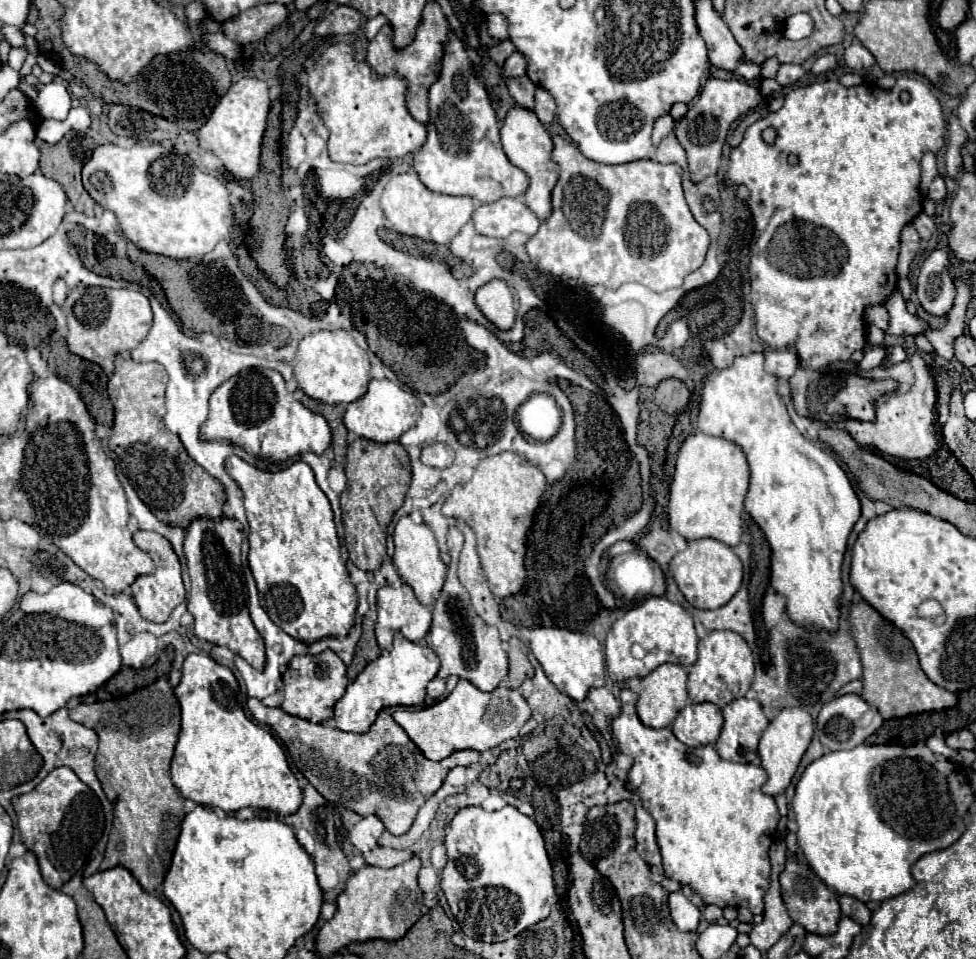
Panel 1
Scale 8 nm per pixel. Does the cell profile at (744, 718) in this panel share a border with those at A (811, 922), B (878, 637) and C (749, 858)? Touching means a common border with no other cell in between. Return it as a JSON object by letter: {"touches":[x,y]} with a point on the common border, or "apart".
{"A":"apart","B":"apart","C":{"touches":[728,759]}}

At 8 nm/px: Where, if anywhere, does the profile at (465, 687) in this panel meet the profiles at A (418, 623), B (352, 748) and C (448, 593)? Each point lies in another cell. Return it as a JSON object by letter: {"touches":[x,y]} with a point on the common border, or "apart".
{"A":"apart","B":{"touches":[421,750]},"C":{"touches":[478,687]}}

